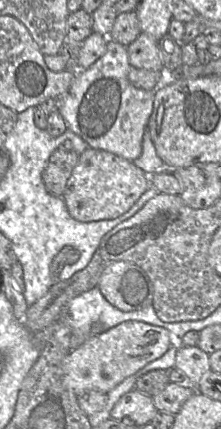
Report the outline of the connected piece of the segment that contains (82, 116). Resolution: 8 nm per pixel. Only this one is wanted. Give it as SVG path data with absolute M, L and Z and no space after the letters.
M108 38L106 53L88 69L79 70L69 89L57 98L59 111L67 129L82 138L90 148L108 151L133 162L142 152L142 141L153 109L154 91L134 87L128 80L130 69L127 46Z

